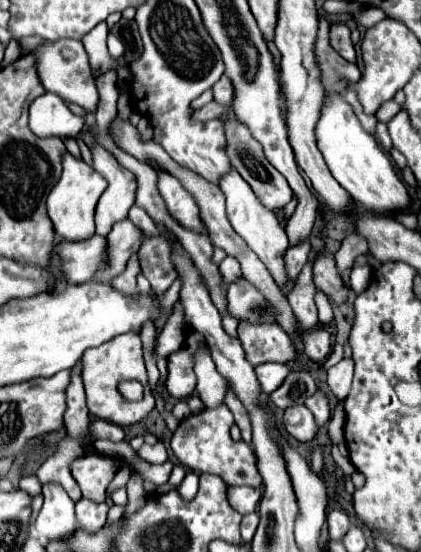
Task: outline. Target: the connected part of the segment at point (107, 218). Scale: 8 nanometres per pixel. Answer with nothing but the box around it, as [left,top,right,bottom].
[90,144,136,236]

